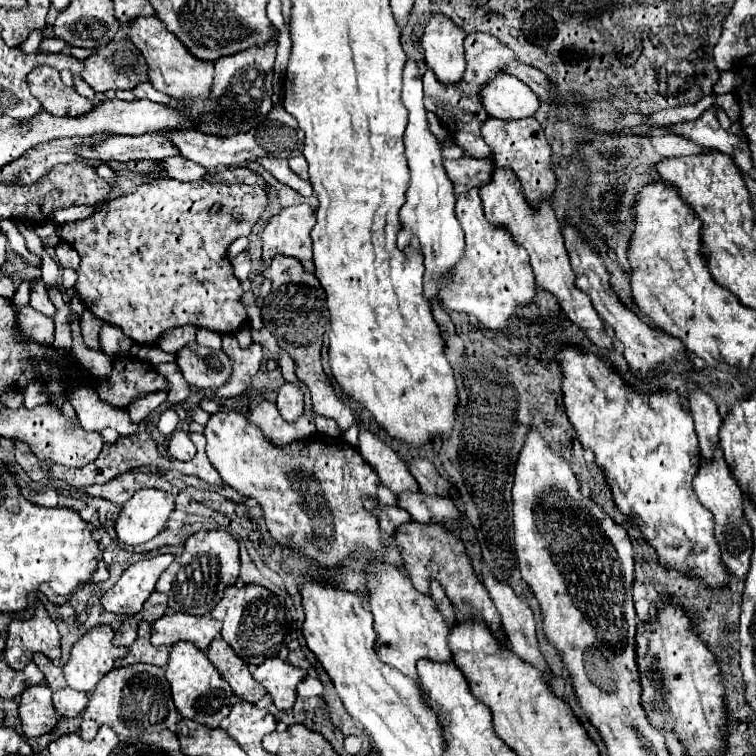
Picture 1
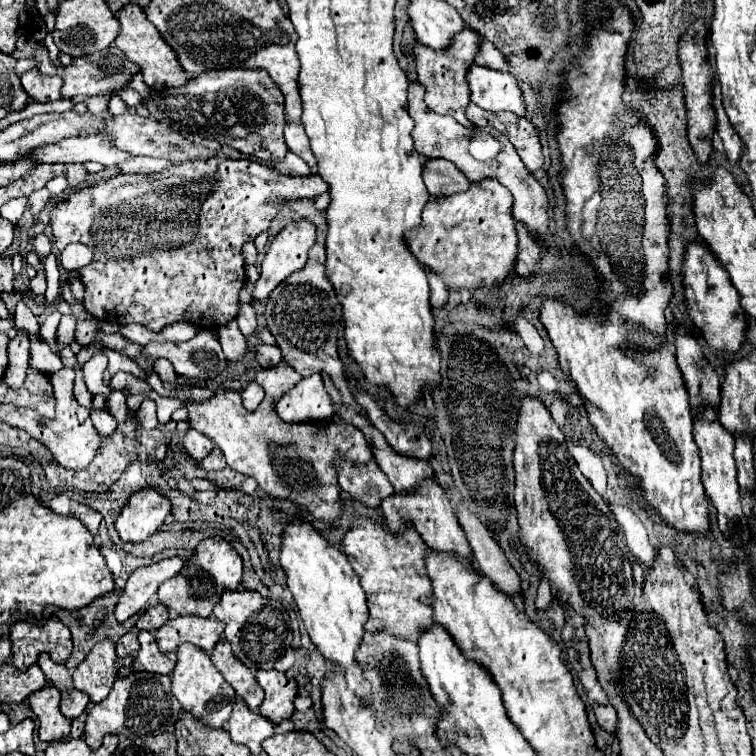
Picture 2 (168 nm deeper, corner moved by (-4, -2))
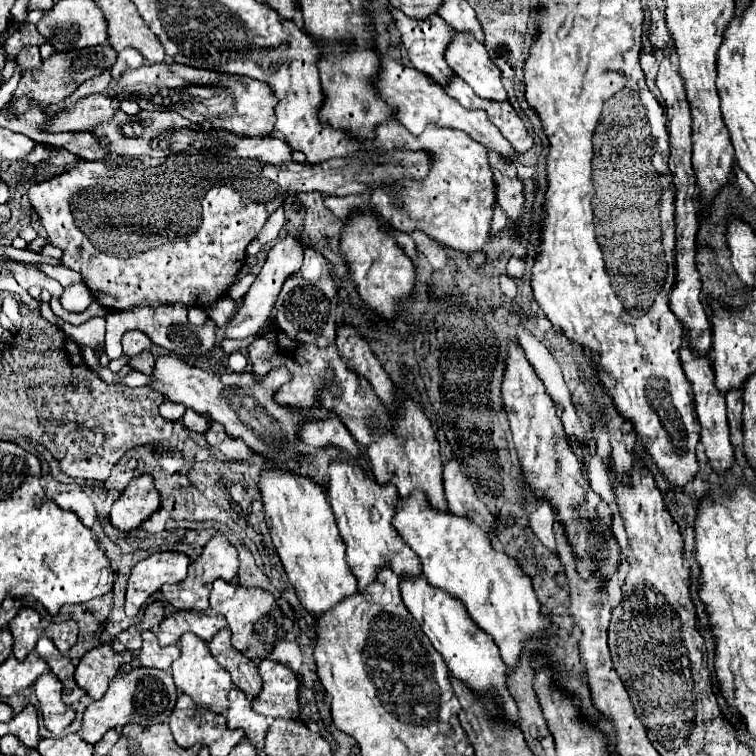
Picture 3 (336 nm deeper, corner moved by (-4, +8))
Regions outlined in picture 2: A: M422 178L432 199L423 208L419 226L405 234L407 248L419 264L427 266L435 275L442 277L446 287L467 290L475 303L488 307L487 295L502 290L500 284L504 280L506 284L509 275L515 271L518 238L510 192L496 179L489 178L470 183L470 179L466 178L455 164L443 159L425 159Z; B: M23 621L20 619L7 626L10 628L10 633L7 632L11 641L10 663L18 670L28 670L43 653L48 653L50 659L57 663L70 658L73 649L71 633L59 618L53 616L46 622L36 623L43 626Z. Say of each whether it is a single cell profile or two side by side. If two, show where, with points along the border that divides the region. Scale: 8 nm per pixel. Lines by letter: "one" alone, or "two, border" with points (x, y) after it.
A: two, border (470, 183), (464, 191), (443, 194), (432, 198)
B: one

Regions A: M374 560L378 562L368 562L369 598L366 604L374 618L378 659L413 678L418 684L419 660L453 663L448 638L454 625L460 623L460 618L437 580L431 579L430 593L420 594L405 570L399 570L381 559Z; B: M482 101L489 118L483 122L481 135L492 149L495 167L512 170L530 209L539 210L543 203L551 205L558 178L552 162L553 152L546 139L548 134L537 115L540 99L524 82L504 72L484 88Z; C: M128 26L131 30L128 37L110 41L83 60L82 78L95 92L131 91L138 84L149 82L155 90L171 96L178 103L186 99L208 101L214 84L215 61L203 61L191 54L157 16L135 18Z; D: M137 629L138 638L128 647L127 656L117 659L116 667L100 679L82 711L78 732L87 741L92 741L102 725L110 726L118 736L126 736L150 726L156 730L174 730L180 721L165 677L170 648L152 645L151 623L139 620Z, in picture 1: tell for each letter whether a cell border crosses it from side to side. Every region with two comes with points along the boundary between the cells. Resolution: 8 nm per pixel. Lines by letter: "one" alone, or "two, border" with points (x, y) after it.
A: one
B: two, border (537, 116), (519, 117), (513, 120), (489, 117)
C: two, border (128, 37), (145, 60), (149, 81)
D: two, border (116, 666), (145, 662), (163, 668)

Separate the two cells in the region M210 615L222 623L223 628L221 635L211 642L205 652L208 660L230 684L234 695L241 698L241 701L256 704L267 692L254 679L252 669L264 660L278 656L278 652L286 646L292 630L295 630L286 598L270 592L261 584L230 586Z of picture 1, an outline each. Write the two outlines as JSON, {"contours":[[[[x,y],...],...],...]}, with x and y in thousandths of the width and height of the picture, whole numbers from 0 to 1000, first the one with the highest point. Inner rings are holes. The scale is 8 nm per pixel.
{"contours":[[[[345,772],[299,778],[294,792],[288,795],[278,813],[294,824],[291,841],[295,847],[333,885],[347,878],[349,873],[368,868],[368,862],[378,854],[386,833],[390,833],[384,807],[378,802],[378,791],[357,783]]],[[[292,841],[279,849],[271,865],[319,927],[339,931],[353,918],[349,907],[336,898],[329,878]]]]}

